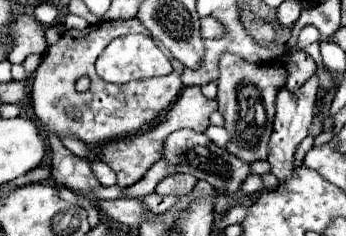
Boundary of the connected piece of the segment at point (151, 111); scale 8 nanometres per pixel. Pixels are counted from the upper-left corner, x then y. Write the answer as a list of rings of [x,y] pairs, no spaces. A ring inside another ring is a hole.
[[[138,18],[100,22],[90,24],[84,30],[66,30],[60,40],[48,48],[32,80],[32,108],[44,130],[54,132],[60,140],[66,136],[76,136],[88,146],[104,146],[112,140],[120,140],[156,126],[160,116],[172,108],[178,94],[182,92],[184,66],[178,60],[172,60],[174,72],[166,76],[132,80],[126,84],[102,82],[94,70],[94,62],[114,38],[136,32],[146,32],[146,26]],[[84,74],[90,76],[92,86],[86,94],[80,94],[74,88],[74,80]]]

